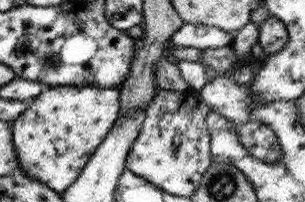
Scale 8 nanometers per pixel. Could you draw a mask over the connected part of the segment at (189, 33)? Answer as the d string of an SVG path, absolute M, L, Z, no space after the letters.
M184 24L168 42L169 46L181 48L218 48L232 45L234 38L231 38L227 32L206 25Z

